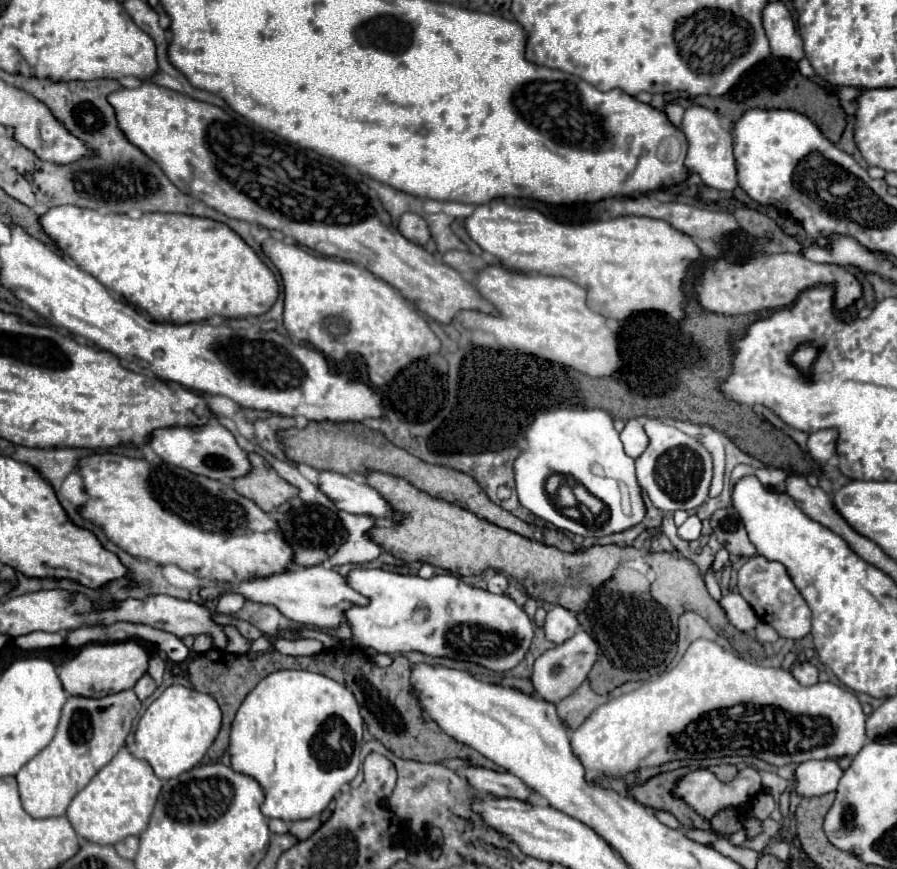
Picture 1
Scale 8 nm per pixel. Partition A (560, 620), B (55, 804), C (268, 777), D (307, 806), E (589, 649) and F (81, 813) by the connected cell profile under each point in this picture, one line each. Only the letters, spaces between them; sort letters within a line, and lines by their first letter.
A
B
C D
E
F

